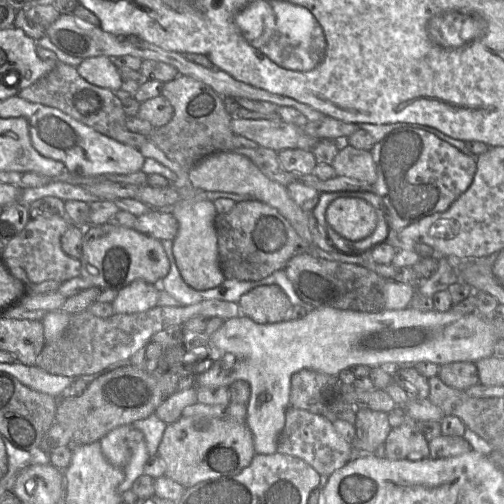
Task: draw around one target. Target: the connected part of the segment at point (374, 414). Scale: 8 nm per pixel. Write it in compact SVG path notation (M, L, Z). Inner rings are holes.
M357 408L354 425L356 436L353 448L368 453L374 453L384 444L392 429L388 413L369 408Z

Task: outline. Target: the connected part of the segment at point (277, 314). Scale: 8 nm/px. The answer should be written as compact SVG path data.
M265 284L248 291L241 296L238 306L242 315L262 324L289 319L293 308L286 292L275 284Z

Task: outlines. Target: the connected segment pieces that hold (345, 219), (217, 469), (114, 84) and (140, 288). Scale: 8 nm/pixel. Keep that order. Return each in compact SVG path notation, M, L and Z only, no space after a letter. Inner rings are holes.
M340 197L329 204L327 220L341 236L359 241L375 232L378 214L374 206L364 199Z
M193 415L167 425L157 454L165 463L165 475L187 489L205 480L238 474L250 465L256 452L246 423L225 416Z
M97 56L84 59L76 69L82 78L95 86L111 91L121 89L123 80L118 68L109 57Z
M135 280L118 291L111 303L114 314L132 314L149 310L158 305L161 294L159 284Z

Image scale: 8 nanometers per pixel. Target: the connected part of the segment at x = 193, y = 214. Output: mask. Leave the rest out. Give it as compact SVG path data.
M148 139L139 150L145 158L153 158L175 173L175 181L170 183L170 185L177 190L179 198L172 206L171 213L179 223L179 230L173 239L173 254L183 280L196 290L208 290L219 286L226 277L219 262L215 227L218 213L214 201L199 200L198 192L203 190L198 190L193 186L189 178L189 168L185 168L168 158L151 139Z

